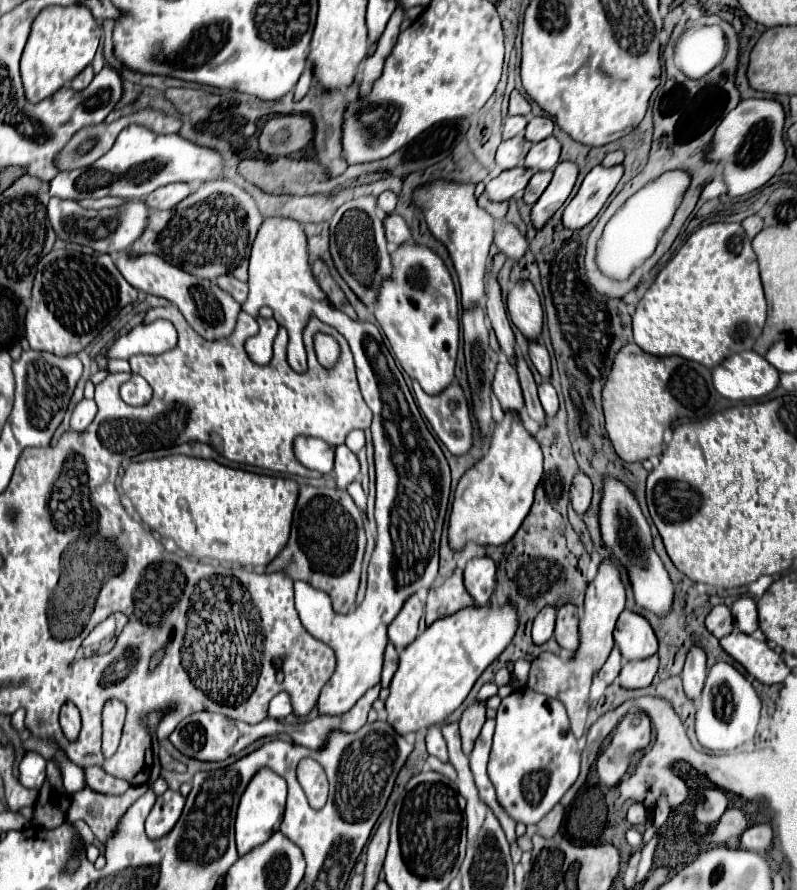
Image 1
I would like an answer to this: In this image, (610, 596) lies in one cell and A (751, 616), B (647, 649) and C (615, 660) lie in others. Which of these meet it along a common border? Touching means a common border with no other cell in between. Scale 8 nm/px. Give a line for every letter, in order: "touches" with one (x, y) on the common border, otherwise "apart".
A: apart
B: touches (614, 627)
C: touches (605, 661)

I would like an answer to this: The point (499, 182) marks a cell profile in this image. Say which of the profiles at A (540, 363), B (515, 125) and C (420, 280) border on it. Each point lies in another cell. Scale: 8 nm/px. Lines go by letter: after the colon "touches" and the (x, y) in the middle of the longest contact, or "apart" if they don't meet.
A: apart
B: apart
C: apart

